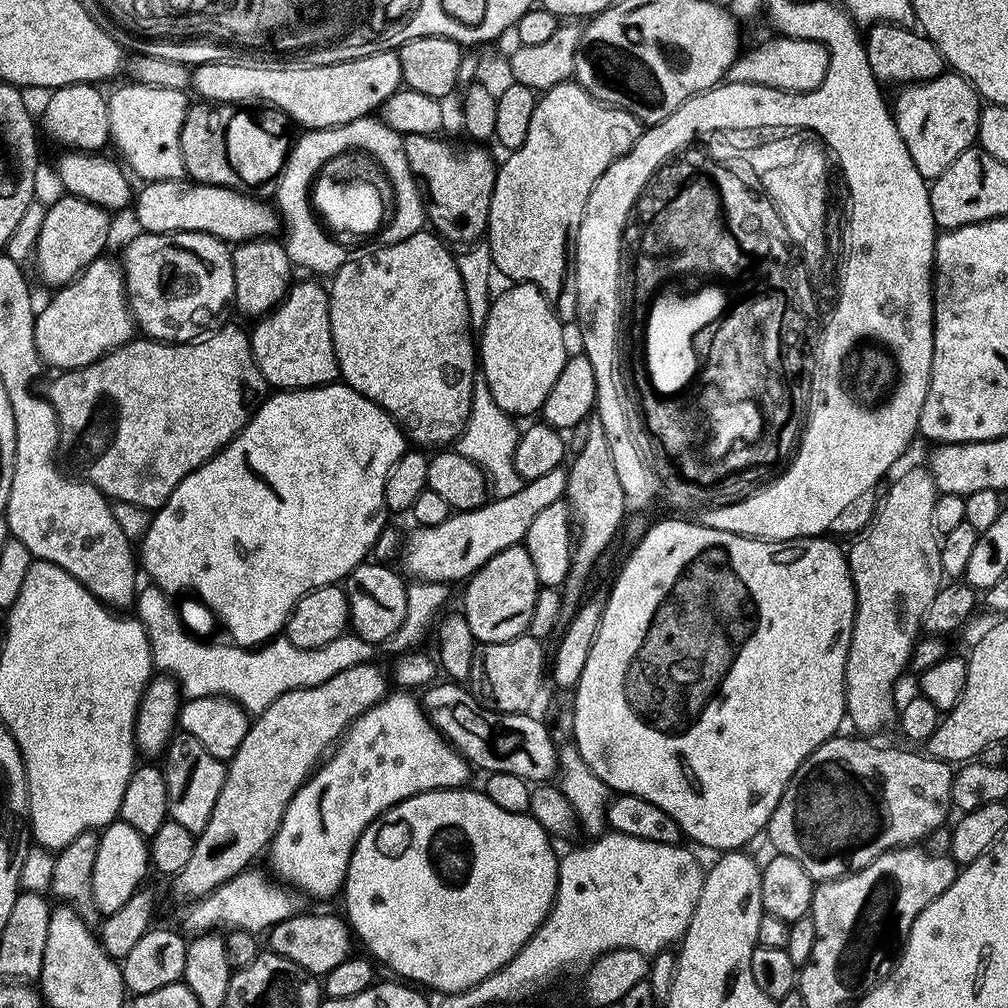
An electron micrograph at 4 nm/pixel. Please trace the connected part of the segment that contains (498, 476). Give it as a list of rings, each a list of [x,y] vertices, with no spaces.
[[[482,374],[475,378],[474,394],[471,396],[471,412],[467,426],[457,437],[456,450],[483,469],[495,497],[509,497],[521,491],[524,479],[515,468],[514,458],[520,435],[515,419],[495,402],[489,384]]]

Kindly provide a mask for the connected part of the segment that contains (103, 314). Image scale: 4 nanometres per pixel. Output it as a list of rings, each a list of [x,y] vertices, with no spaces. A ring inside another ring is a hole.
[[[107,255],[99,256],[79,276],[74,277],[70,283],[57,287],[52,301],[36,312],[36,325],[34,326],[34,342],[45,365],[53,364],[56,370],[81,368],[94,362],[99,356],[112,352],[116,348],[127,344],[134,336],[134,321],[132,312],[128,309],[128,298],[124,291],[124,270],[119,263],[108,260]]]

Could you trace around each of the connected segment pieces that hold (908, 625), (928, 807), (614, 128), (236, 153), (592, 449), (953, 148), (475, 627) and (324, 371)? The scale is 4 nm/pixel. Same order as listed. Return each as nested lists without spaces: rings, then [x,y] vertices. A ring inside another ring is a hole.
[[[927,467],[912,468],[904,472],[888,488],[884,505],[876,516],[876,521],[865,530],[847,549],[848,569],[852,571],[852,585],[856,591],[856,617],[850,638],[850,650],[844,671],[844,702],[846,716],[856,728],[864,724],[868,732],[876,732],[884,720],[893,719],[892,683],[896,676],[905,675],[909,667],[912,651],[921,635],[921,624],[927,608],[943,585],[945,575],[942,570],[940,540],[934,522],[934,502],[937,498],[936,483]],[[867,712],[880,712],[880,716],[862,717]]]
[[[837,734],[818,746],[805,758],[802,766],[798,766],[766,829],[766,836],[772,839],[775,851],[796,859],[816,882],[837,880],[839,876],[849,876],[870,866],[874,858],[897,847],[899,832],[901,845],[912,846],[923,841],[920,839],[942,827],[948,812],[953,811],[954,768],[949,761],[920,750],[903,752],[900,748],[883,748],[880,744],[844,735]]]
[[[569,82],[559,84],[553,88],[547,89],[537,99],[534,106],[534,115],[530,118],[530,134],[526,134],[526,142],[522,142],[522,146],[511,149],[507,153],[508,156],[496,169],[496,181],[494,182],[494,194],[490,198],[490,214],[488,215],[488,231],[486,233],[486,241],[489,249],[492,251],[492,263],[495,271],[500,272],[504,276],[509,276],[509,281],[523,282],[538,286],[544,292],[544,297],[550,301],[556,316],[561,322],[570,322],[576,320],[576,311],[578,310],[578,286],[576,285],[576,242],[575,238],[578,234],[578,226],[582,226],[582,214],[586,210],[586,202],[590,198],[590,190],[594,190],[594,182],[598,182],[598,178],[602,178],[602,174],[609,168],[619,156],[624,156],[634,146],[634,142],[638,142],[642,131],[642,125],[638,118],[634,118],[634,114],[630,114],[621,108],[614,108],[606,104],[600,103],[599,100],[585,90],[582,85]]]
[[[239,103],[230,104],[230,124],[226,126],[226,142],[222,152],[226,156],[226,166],[232,170],[232,178],[238,178],[236,182],[230,182],[230,188],[237,190],[256,190],[264,183],[275,181],[284,169],[284,161],[288,159],[290,136],[288,140],[288,127],[290,121],[278,108],[271,106],[241,106]]]
[[[595,412],[586,419],[589,425],[589,437],[585,447],[575,456],[572,464],[569,463],[567,474],[567,490],[565,499],[570,507],[570,516],[574,521],[574,547],[568,577],[564,580],[562,591],[561,621],[571,620],[585,599],[584,587],[596,568],[596,563],[603,556],[604,551],[612,544],[612,539],[620,532],[624,524],[624,512],[627,504],[622,486],[619,485],[618,474],[615,473],[614,458],[610,455],[610,446],[607,445],[606,430],[602,420]]]
[[[951,70],[932,80],[901,87],[897,92],[900,93],[896,96],[896,104],[894,100],[894,115],[898,134],[902,142],[906,142],[906,150],[910,150],[918,174],[922,174],[925,181],[934,181],[954,158],[977,143],[982,97],[965,76]]]
[[[519,543],[494,554],[490,562],[483,564],[473,576],[467,578],[463,587],[465,588],[462,615],[466,618],[466,622],[470,622],[470,630],[476,641],[489,644],[490,642],[510,642],[527,633],[530,614],[534,614],[534,598],[540,593],[542,585],[534,574],[534,562],[530,562],[528,549],[523,543]]]
[[[297,279],[288,289],[284,299],[271,313],[261,316],[250,328],[254,362],[262,378],[273,389],[291,390],[293,388],[320,388],[324,384],[337,383],[340,367],[334,354],[334,338],[330,334],[330,310],[328,309],[329,289],[312,280]]]

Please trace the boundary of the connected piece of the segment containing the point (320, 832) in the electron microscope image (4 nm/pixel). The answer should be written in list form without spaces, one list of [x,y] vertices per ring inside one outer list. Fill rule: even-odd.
[[[396,690],[370,706],[370,710],[366,710],[346,729],[331,755],[317,767],[287,804],[279,829],[268,847],[271,871],[283,883],[297,884],[304,893],[314,898],[337,895],[344,885],[349,860],[360,841],[360,835],[376,817],[420,792],[439,792],[469,783],[468,761],[432,725],[421,701],[412,696],[415,695],[411,691]]]

